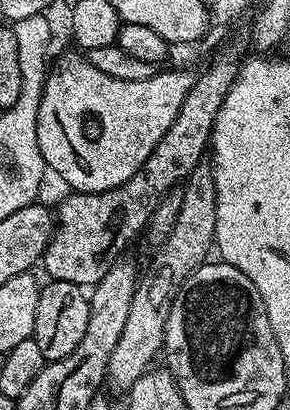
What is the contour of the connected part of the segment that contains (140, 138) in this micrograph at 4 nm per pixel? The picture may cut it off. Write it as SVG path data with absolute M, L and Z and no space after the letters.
M84 55L65 56L57 65L52 65L46 75L39 102L37 137L39 150L45 159L46 169L53 172L65 184L70 184L73 192L106 192L126 184L144 166L155 146L171 130L171 122L179 114L187 94L191 90L194 77L185 72L154 71L152 76L139 82L123 82L103 74Z

